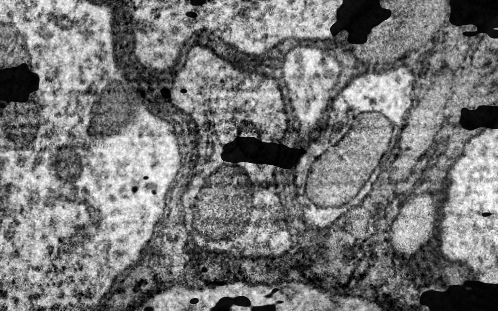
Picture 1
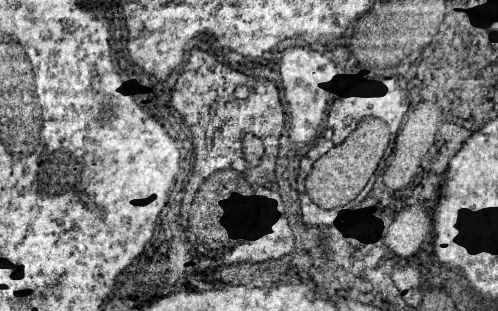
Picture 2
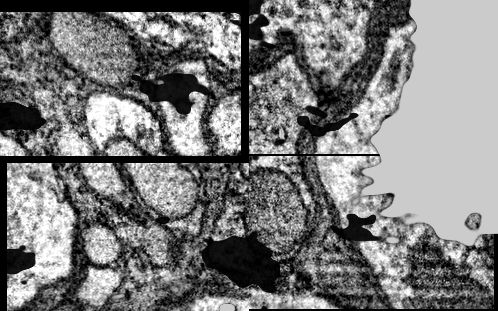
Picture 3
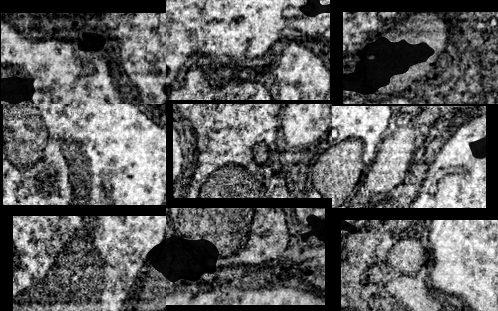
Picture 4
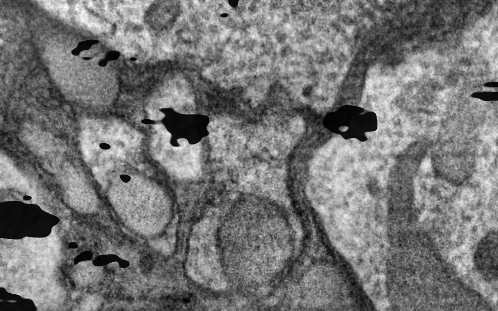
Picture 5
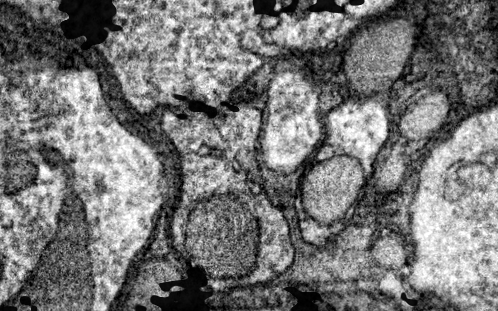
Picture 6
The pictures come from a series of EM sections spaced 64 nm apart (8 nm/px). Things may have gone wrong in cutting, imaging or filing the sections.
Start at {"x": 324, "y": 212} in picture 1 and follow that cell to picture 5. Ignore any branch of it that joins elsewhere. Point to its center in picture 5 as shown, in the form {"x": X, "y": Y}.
{"x": 167, "y": 242}

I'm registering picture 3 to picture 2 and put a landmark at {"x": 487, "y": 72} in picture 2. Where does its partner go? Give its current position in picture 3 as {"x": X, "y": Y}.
{"x": 2, "y": 83}

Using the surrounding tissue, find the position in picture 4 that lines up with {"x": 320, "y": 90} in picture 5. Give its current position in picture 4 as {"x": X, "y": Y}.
{"x": 154, "y": 88}

